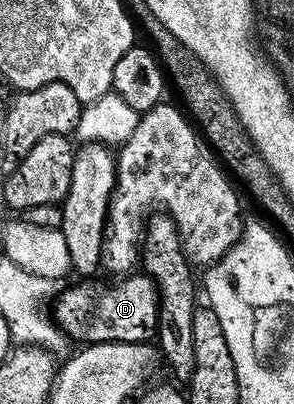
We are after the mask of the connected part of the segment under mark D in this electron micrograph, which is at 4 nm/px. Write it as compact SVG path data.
M133 273L120 281L113 281L113 284L105 283L102 287L96 287L93 281L81 281L78 287L63 292L61 300L57 303L55 323L70 340L78 339L81 345L95 343L152 344L157 338L157 322L160 316L160 296L156 284L144 273Z

